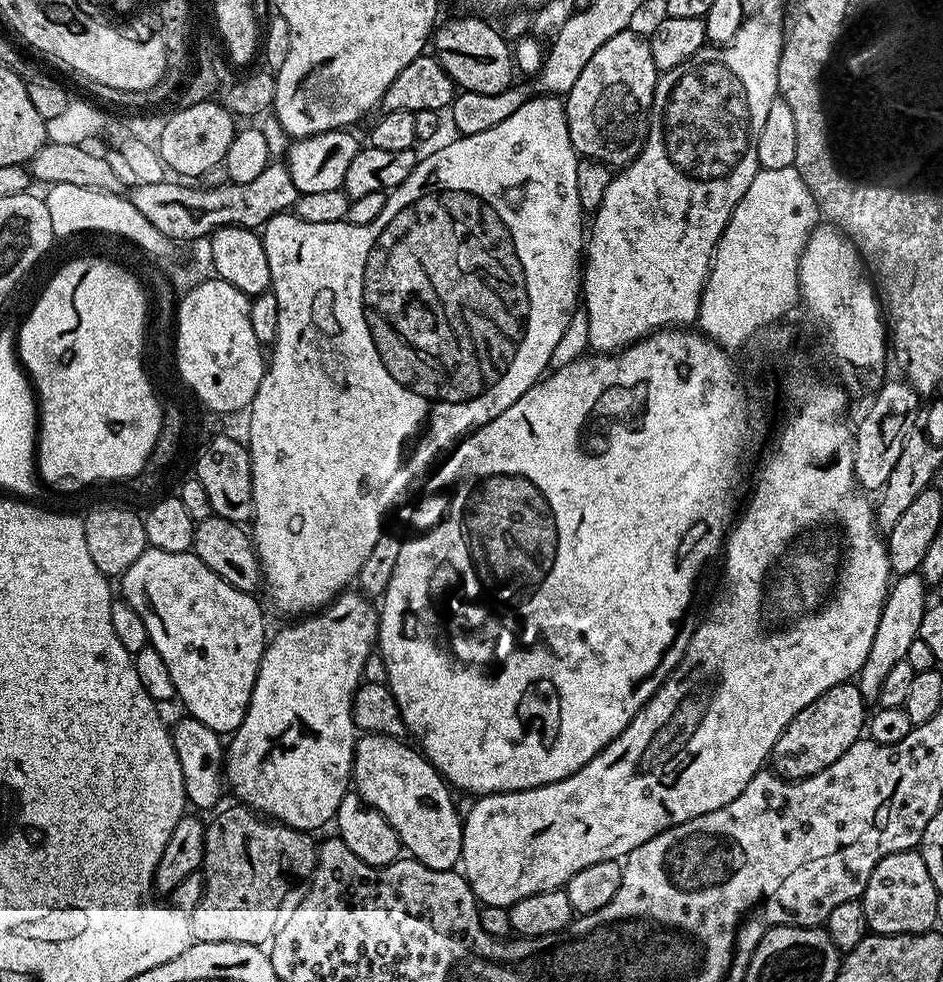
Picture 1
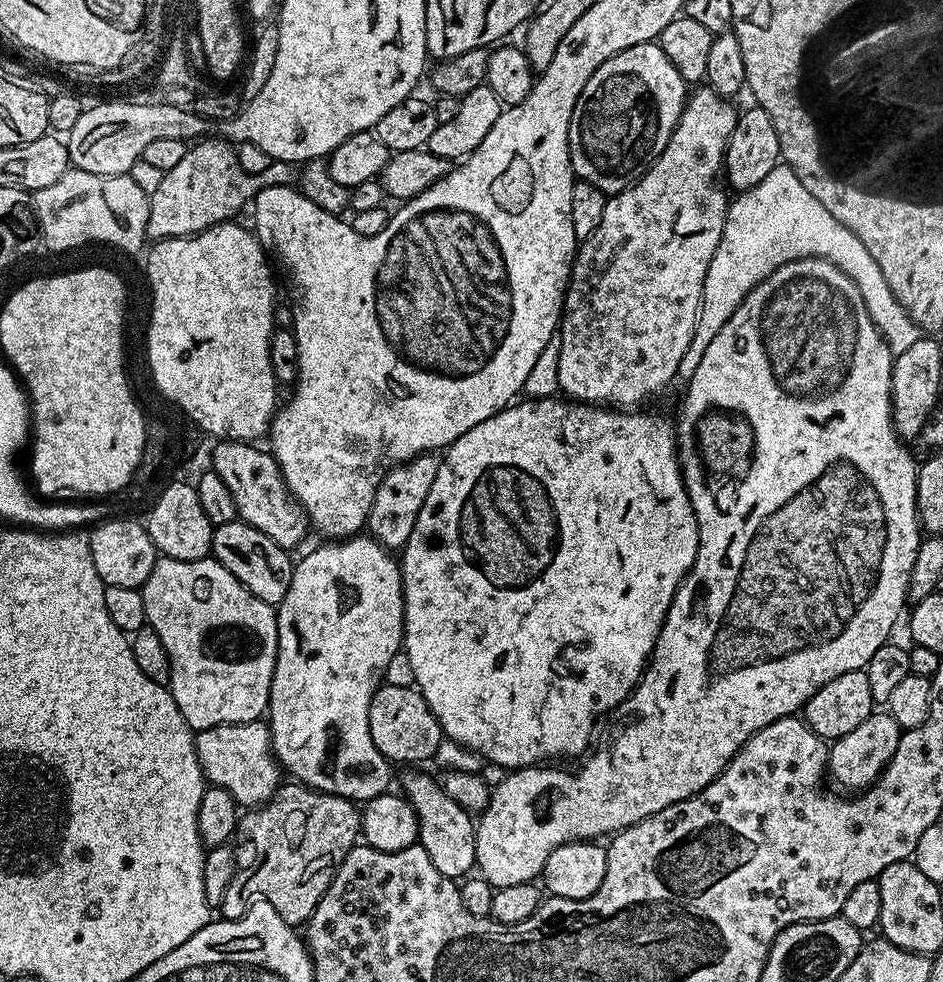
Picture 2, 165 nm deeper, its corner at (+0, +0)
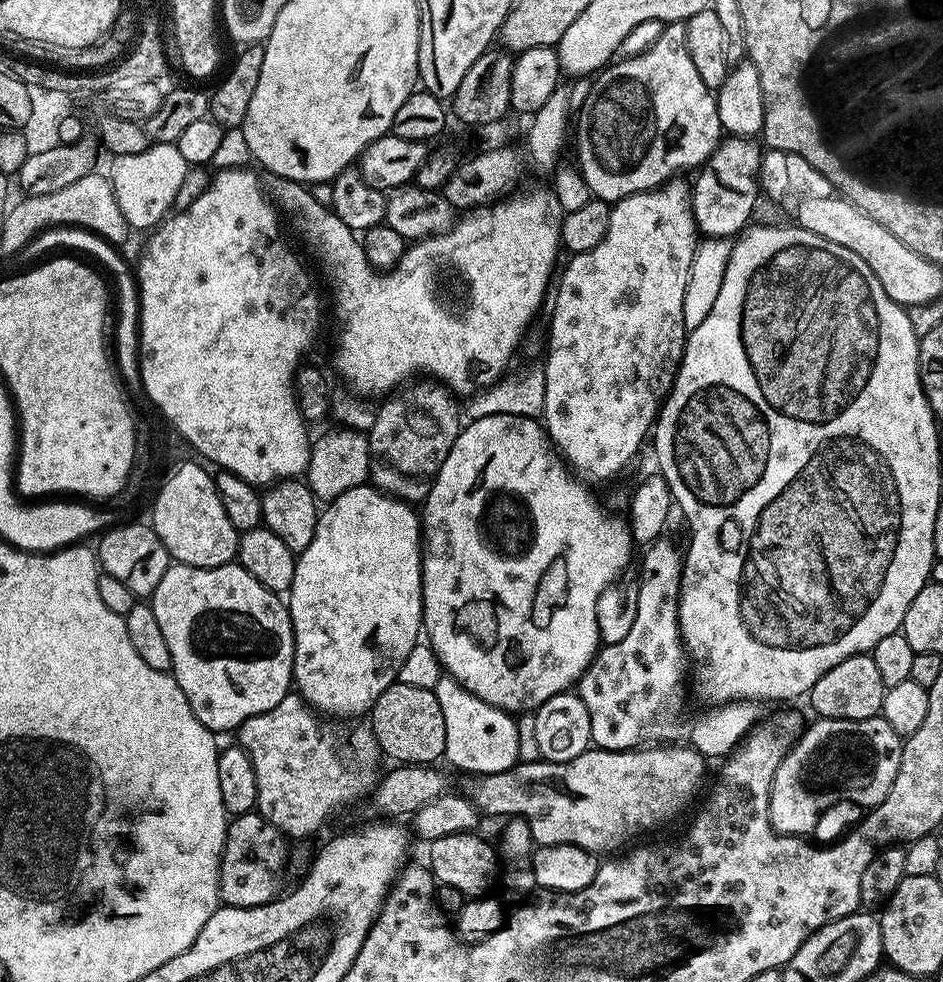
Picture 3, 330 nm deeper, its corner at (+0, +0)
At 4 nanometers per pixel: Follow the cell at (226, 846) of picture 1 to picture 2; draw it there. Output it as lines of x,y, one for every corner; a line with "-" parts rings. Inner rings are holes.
300,790
293,796
277,795
263,806
245,811
239,817
234,833
235,843
244,844
236,852
236,872
226,886
218,912
223,919
237,920
248,909
249,904
262,899
272,904
274,910
286,923
293,926
303,925
311,918
322,894
330,886
338,866
346,858
350,849
356,847
360,836
361,809
355,803
341,796
331,796
325,792

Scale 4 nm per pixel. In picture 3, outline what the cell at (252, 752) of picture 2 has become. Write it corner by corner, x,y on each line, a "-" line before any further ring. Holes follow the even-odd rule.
292,690
278,706
246,718
238,729
239,747
246,750
258,778
255,811
288,838
314,835
331,816
363,796
371,797
380,783
382,753
371,727
356,722
348,729
332,722
320,724
319,719
304,697

